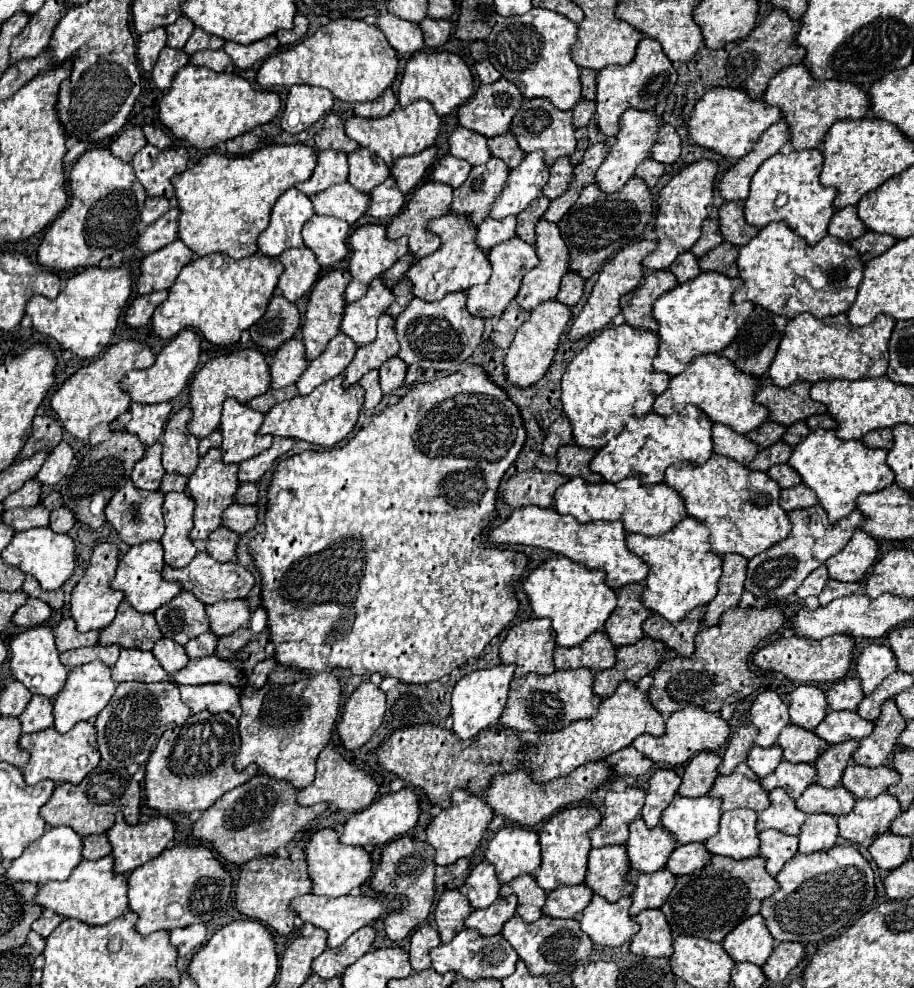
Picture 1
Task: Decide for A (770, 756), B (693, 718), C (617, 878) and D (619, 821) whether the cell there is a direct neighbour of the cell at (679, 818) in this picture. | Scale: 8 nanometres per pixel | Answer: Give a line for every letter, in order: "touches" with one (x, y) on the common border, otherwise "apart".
A: apart
B: apart
C: apart
D: apart

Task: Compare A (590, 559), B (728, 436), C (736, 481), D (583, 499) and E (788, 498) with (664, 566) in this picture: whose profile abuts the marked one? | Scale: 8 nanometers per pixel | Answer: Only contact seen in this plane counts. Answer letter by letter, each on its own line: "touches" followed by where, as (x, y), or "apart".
A: touches (637, 556)
B: apart
C: touches (708, 534)
D: touches (658, 533)
E: apart

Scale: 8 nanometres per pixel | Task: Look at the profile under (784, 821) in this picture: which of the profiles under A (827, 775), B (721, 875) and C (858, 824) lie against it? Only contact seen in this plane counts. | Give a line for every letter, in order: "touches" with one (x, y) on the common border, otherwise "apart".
A: apart
B: apart
C: apart

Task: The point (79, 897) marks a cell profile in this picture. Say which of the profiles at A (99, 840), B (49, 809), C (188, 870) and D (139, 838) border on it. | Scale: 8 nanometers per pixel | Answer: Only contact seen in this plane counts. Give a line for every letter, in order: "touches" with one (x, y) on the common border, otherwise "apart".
A: touches (96, 859)
B: apart
C: touches (127, 892)
D: touches (113, 866)

